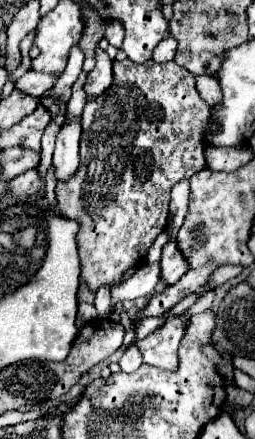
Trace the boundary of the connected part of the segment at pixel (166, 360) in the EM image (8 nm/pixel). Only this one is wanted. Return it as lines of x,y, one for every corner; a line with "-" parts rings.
178,314
170,316
160,328
156,328
150,336
144,340
138,340
138,348
142,350
144,362
150,366
156,366
160,370
174,372
178,368
178,344
186,332
186,326
190,324
190,316

